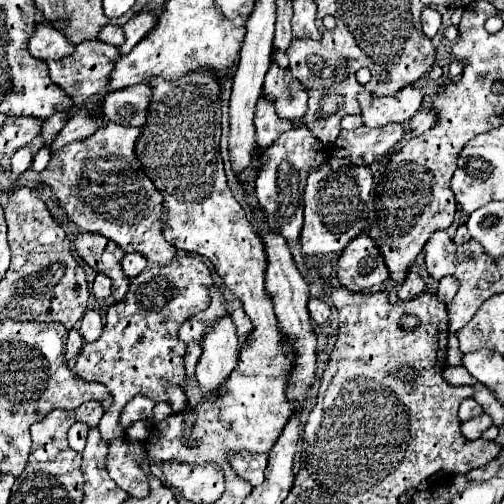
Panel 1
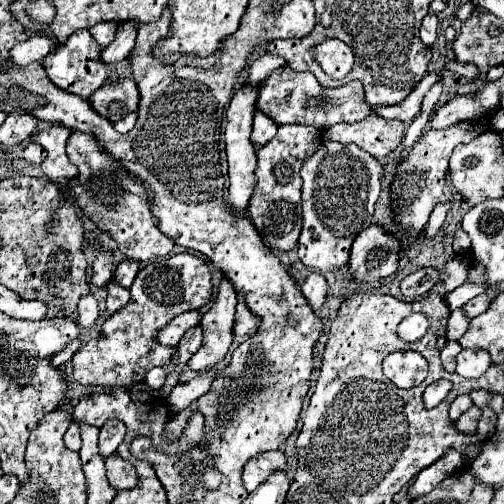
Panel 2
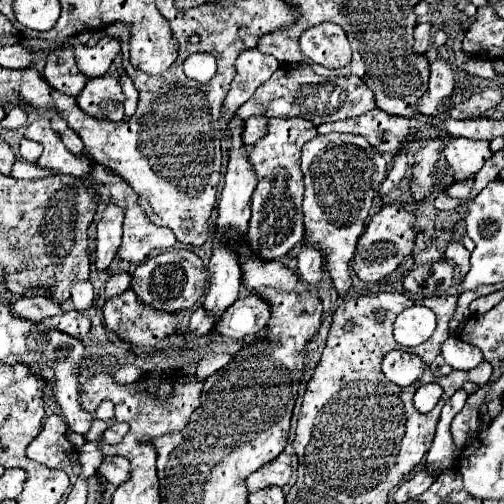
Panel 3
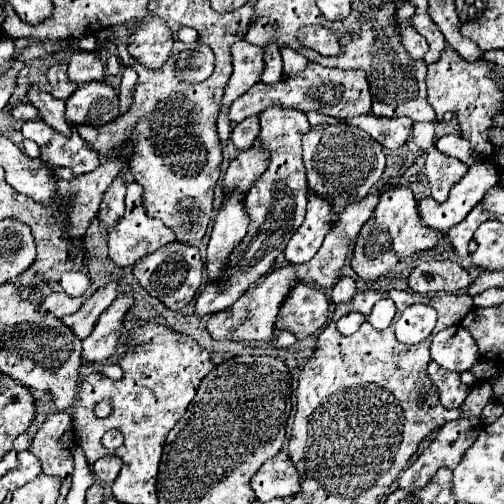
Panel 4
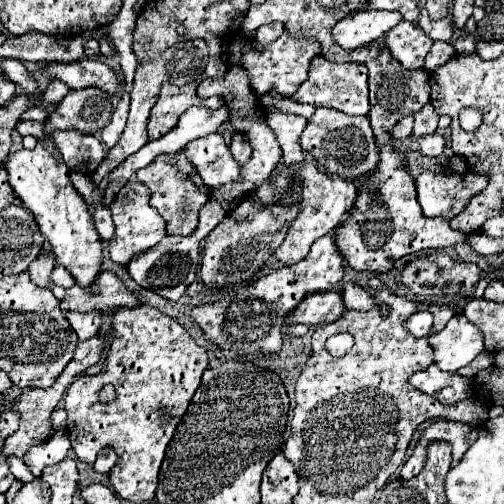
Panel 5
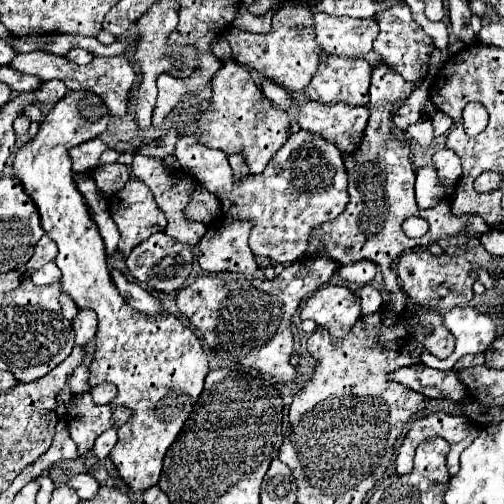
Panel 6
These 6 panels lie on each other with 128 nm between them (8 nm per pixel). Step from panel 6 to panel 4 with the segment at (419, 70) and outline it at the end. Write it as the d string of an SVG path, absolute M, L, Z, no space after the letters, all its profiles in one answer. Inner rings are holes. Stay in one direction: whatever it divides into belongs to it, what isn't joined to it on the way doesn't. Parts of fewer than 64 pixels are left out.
M402 26L400 28L400 40L402 40L402 46L406 48L406 52L412 60L420 60L428 52L426 38L420 36L412 26Z

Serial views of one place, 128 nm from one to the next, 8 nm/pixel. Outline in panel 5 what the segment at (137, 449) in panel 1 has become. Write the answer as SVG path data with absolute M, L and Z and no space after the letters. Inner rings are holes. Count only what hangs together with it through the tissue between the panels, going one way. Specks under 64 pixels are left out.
M104 448L104 450L98 454L96 462L94 462L94 470L100 472L100 474L106 474L106 472L112 470L112 466L116 464L116 460L118 460L116 452L112 452L112 448Z

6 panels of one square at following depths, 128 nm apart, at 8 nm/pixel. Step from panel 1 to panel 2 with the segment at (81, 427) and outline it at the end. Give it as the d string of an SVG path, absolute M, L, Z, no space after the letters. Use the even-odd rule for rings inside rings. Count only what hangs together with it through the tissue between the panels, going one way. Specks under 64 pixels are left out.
M72 422L72 424L68 426L68 430L66 430L66 434L64 434L64 444L66 444L70 450L74 450L74 452L80 450L80 430L78 430L78 424L76 424L76 422Z

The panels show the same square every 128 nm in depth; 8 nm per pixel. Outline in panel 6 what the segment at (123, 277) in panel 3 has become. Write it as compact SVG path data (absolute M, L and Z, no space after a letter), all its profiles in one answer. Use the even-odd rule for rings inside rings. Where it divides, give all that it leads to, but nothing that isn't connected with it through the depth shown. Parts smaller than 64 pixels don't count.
M80 310L76 320L72 320L72 328L76 332L76 346L86 346L96 336L96 314L92 310Z

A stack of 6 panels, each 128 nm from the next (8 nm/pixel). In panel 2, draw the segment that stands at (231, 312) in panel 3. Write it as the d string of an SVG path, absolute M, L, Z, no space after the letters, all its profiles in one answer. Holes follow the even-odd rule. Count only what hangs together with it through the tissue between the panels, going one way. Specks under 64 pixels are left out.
M238 302L236 318L234 318L234 336L252 336L258 332L262 318L250 312L246 302Z

